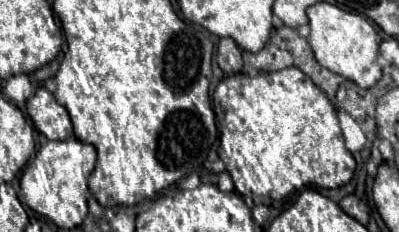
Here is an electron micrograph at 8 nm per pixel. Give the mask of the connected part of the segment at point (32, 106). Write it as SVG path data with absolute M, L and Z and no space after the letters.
M40 87L28 101L26 111L34 121L34 127L48 139L68 139L72 137L72 121L68 111L54 99L50 91Z

